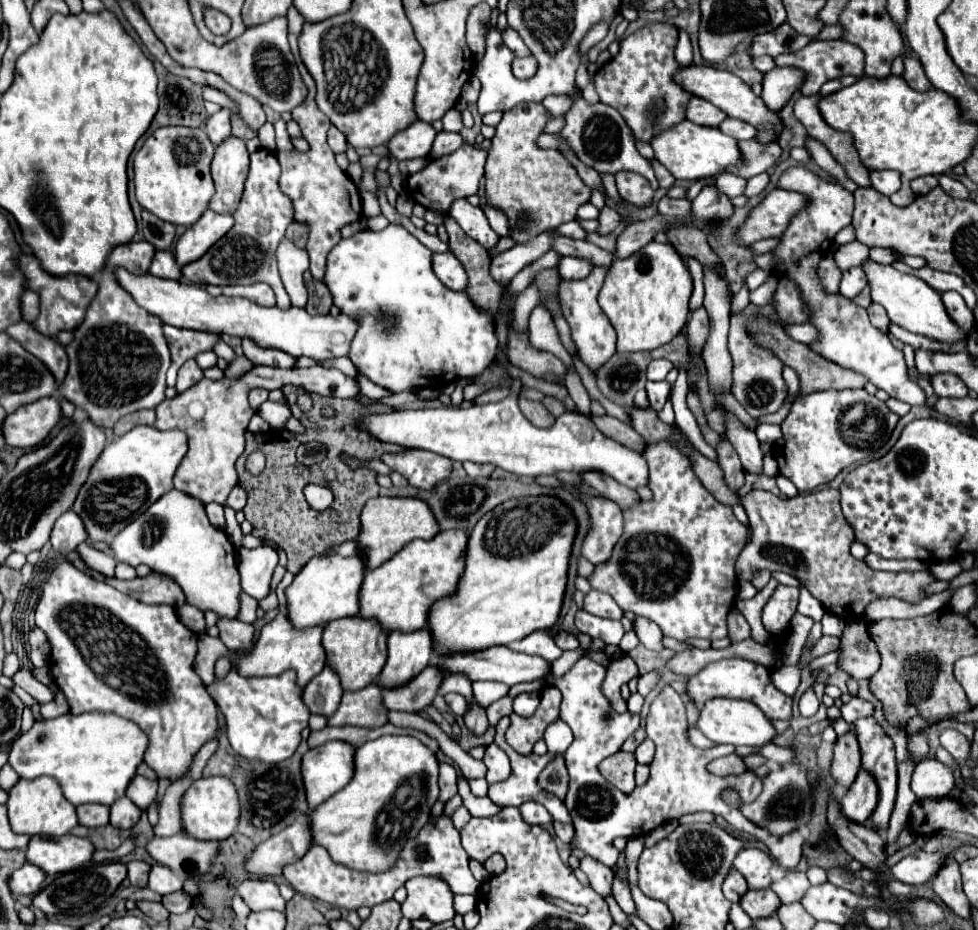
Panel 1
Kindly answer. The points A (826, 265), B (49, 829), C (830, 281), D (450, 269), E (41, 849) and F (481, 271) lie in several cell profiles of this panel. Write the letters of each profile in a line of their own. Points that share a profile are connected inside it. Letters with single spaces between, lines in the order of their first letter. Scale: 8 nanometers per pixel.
A C
B
D
E
F

